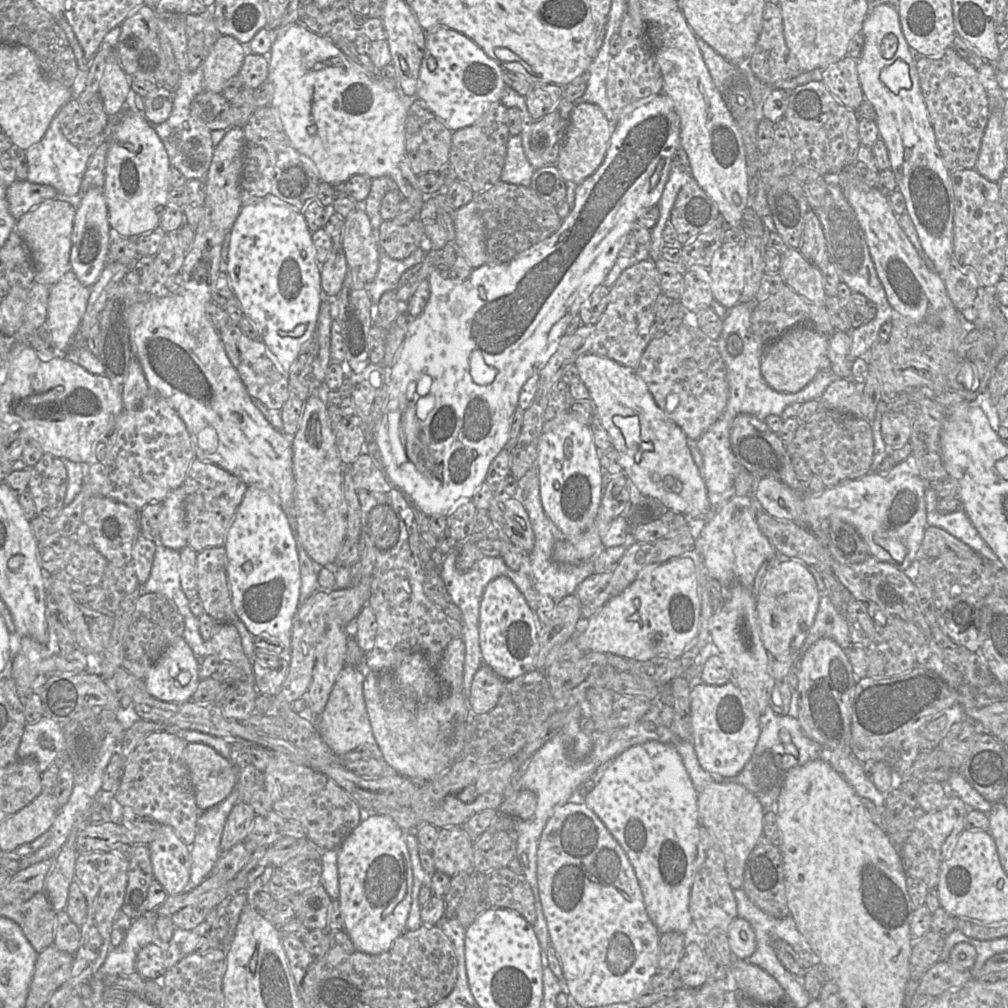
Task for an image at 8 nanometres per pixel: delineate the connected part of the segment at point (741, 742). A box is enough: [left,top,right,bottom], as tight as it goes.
[691,682,762,777]

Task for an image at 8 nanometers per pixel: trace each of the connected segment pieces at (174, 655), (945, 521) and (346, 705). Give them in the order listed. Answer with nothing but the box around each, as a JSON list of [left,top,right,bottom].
[[144,637,199,702],[925,486,1004,568],[317,661,397,775]]

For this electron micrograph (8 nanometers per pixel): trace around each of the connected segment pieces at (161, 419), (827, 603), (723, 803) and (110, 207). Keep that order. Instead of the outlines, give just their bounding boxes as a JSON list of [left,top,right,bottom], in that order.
[[51,390,196,538],[796,594,852,659],[698,782,764,890],[103,111,171,238]]

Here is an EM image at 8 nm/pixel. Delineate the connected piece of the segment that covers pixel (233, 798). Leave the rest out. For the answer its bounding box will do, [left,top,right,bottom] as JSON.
[185,785,239,892]

